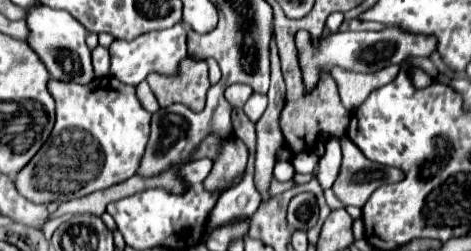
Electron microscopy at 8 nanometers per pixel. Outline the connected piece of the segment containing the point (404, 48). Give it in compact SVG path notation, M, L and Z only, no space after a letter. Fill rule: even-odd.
M389 25L375 33L355 33L355 31L331 33L329 37L321 37L317 43L311 43L311 37L305 31L299 31L295 39L297 39L299 59L303 67L303 79L309 89L315 87L319 73L329 71L333 65L339 65L343 69L357 71L357 73L375 73L387 65L401 63L407 57L428 57L437 46L434 36L403 33L403 29L395 29L395 25Z

